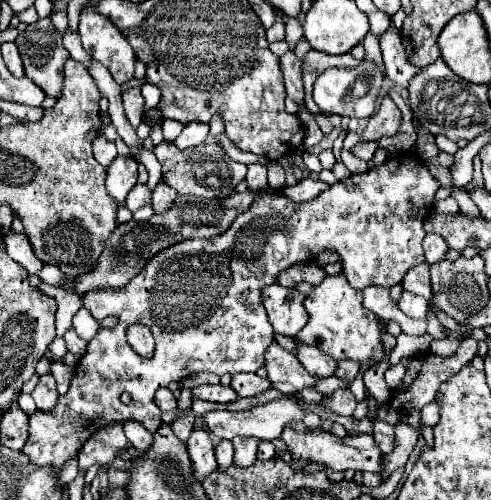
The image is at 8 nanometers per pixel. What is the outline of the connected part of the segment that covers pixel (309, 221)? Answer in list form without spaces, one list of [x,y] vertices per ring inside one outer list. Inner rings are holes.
[[[397,154],[389,156],[389,160],[379,168],[333,184],[309,202],[295,202],[283,192],[263,192],[233,220],[227,232],[209,240],[185,240],[165,252],[159,252],[123,288],[97,288],[87,292],[83,296],[83,306],[93,314],[93,318],[103,320],[115,316],[117,324],[111,328],[99,328],[87,344],[87,352],[77,364],[69,390],[59,396],[55,408],[49,412],[37,410],[29,418],[29,438],[21,452],[35,466],[49,466],[53,476],[59,478],[63,464],[75,460],[81,446],[109,424],[137,420],[149,432],[155,432],[161,426],[161,408],[155,404],[153,394],[161,386],[169,386],[169,382],[183,380],[199,372],[213,372],[219,376],[257,372],[257,368],[263,366],[267,346],[273,342],[273,328],[261,304],[261,290],[267,284],[273,284],[279,272],[299,262],[311,262],[323,250],[331,248],[341,254],[343,274],[357,290],[367,286],[391,288],[399,284],[409,268],[425,262],[421,244],[425,238],[423,220],[431,212],[439,186],[441,184],[429,174],[421,160],[415,160],[415,156]],[[137,322],[145,324],[155,338],[155,352],[151,358],[139,356],[127,342],[127,328]],[[123,392],[131,394],[129,406],[119,400]]]

